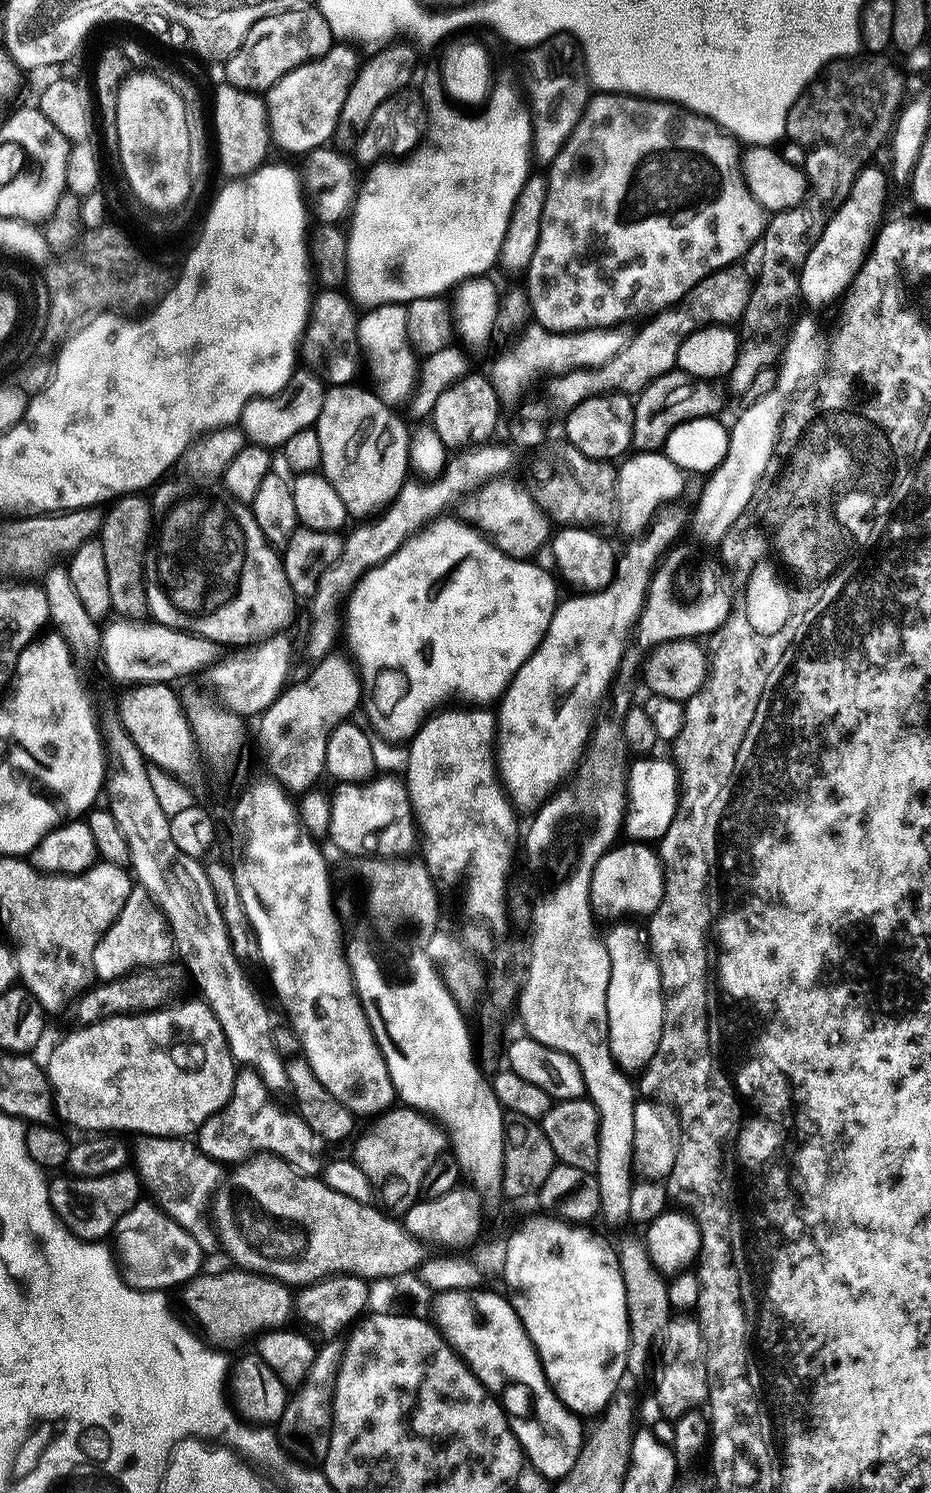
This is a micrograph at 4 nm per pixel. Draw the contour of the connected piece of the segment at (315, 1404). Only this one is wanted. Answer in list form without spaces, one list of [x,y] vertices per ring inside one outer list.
[[[336,1338],[329,1339],[317,1347],[316,1357],[310,1366],[308,1377],[291,1395],[288,1404],[284,1407],[282,1418],[275,1425],[276,1439],[289,1456],[299,1464],[323,1465],[326,1454],[330,1450],[332,1390],[336,1382],[336,1370],[340,1366],[341,1351],[341,1341]]]

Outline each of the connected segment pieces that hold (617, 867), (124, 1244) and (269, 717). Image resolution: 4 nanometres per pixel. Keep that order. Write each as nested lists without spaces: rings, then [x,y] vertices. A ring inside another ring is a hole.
[[[620,842],[608,849],[592,871],[590,902],[601,921],[620,922],[625,918],[647,918],[662,902],[664,868],[655,847],[644,842]]]
[[[137,1202],[122,1218],[118,1218],[114,1229],[116,1236],[116,1246],[114,1244],[114,1256],[122,1269],[122,1275],[133,1288],[142,1288],[149,1292],[164,1292],[168,1288],[179,1289],[188,1283],[195,1276],[201,1275],[202,1268],[200,1263],[204,1264],[206,1260],[205,1253],[201,1252],[196,1239],[187,1232],[174,1218],[170,1218],[158,1207],[155,1202]]]
[[[329,654],[315,665],[316,669],[305,680],[289,683],[281,692],[280,697],[261,712],[260,723],[260,752],[264,755],[264,768],[269,777],[279,784],[289,794],[303,794],[315,789],[320,776],[325,775],[326,742],[330,742],[330,734],[338,725],[345,723],[352,711],[359,709],[362,704],[362,689],[360,676],[353,663],[345,656]]]

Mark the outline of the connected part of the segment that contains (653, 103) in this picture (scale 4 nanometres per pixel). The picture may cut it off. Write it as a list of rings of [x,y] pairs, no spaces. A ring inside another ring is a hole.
[[[597,91],[595,95],[589,99],[588,104],[584,108],[584,113],[574,126],[572,133],[566,138],[564,145],[559,153],[547,165],[546,179],[548,189],[546,190],[546,206],[542,206],[542,226],[538,234],[538,246],[534,250],[534,258],[530,258],[530,266],[526,273],[526,291],[528,294],[528,306],[530,316],[535,323],[541,324],[546,330],[557,333],[582,332],[589,328],[614,328],[623,325],[626,320],[636,320],[639,316],[643,318],[651,317],[653,314],[664,311],[678,303],[681,298],[690,291],[691,288],[700,280],[705,280],[711,272],[718,272],[722,268],[726,268],[737,263],[739,256],[744,256],[748,251],[757,247],[758,241],[764,235],[764,226],[766,223],[766,209],[756,201],[754,194],[748,188],[744,181],[744,170],[742,167],[742,148],[738,143],[736,136],[729,134],[719,124],[715,124],[710,118],[700,116],[696,112],[691,112],[688,108],[681,108],[678,104],[669,103],[667,100],[650,100],[642,96],[626,96],[623,92],[602,92]]]

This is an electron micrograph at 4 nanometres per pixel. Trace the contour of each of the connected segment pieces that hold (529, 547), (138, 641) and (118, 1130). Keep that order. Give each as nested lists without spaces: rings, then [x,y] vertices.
[[[489,478],[479,487],[465,491],[458,500],[459,519],[472,525],[481,536],[487,536],[493,546],[516,560],[535,557],[540,547],[550,540],[548,515],[534,502],[527,487],[515,484],[509,478]]]
[[[123,618],[109,623],[103,629],[102,639],[104,650],[102,664],[112,676],[125,676],[130,682],[173,682],[179,676],[192,676],[195,672],[203,673],[211,664],[217,664],[222,659],[221,641],[211,640],[205,636],[196,636],[193,632],[185,632],[179,628],[168,628],[165,624],[155,622],[137,622]]]
[[[195,999],[185,1004],[173,1003],[159,1012],[115,1016],[97,1024],[85,1024],[58,1041],[46,1063],[55,1111],[60,1111],[66,1123],[89,1128],[87,1131],[92,1134],[111,1130],[116,1134],[136,1132],[140,1136],[188,1138],[199,1133],[202,1125],[232,1099],[238,1065],[232,1059],[218,1018],[214,1018],[203,999]]]

